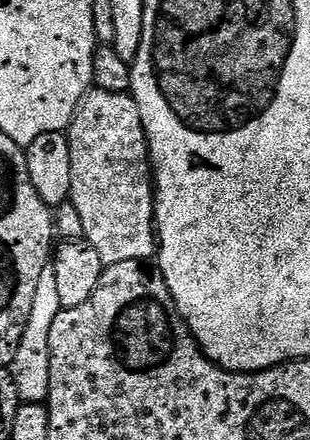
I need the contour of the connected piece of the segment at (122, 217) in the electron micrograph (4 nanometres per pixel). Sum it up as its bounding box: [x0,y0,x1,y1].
[68,88,156,266]

